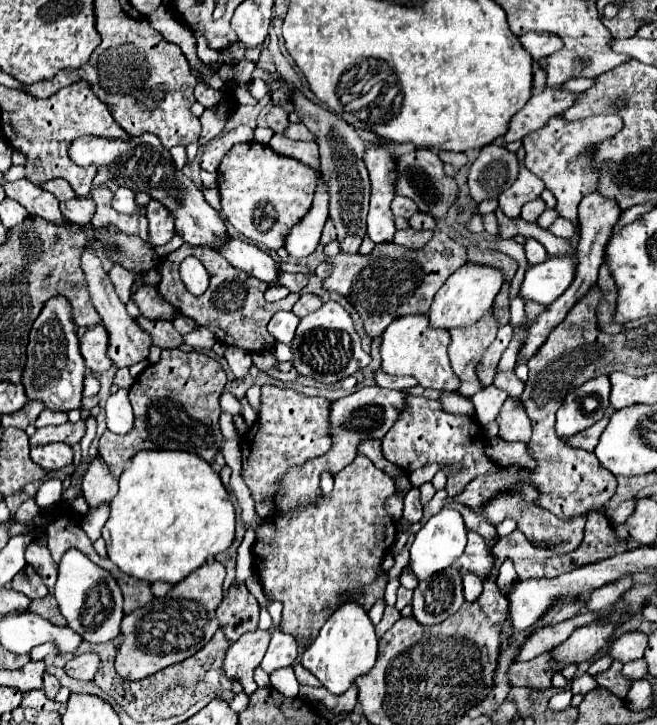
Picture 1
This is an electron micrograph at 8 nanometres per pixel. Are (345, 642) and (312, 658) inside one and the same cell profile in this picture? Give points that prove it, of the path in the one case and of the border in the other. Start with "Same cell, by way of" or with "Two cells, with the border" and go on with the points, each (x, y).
Same cell, by way of (325, 656), (317, 654)

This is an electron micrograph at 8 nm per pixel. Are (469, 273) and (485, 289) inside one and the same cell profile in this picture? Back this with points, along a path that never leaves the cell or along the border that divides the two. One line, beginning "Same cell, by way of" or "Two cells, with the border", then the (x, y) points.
Same cell, by way of (476, 288)

